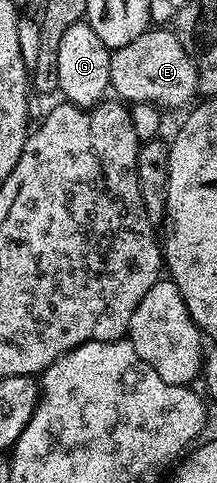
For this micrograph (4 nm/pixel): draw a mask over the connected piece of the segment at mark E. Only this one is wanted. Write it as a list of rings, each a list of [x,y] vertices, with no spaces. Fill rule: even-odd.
[[[154,26],[140,34],[140,38],[132,38],[128,46],[111,51],[110,86],[113,95],[118,95],[115,97],[130,104],[153,104],[159,110],[185,109],[191,103],[189,100],[199,95],[198,66],[188,50],[184,50],[177,31]]]

